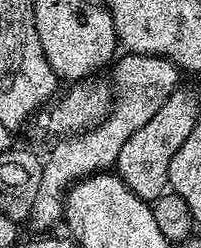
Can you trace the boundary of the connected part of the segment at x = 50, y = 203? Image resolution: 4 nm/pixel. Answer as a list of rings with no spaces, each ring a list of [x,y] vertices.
[[[123,53],[113,63],[114,78],[112,86],[114,99],[109,116],[98,126],[67,137],[45,159],[40,180],[40,192],[36,194],[36,204],[32,208],[28,222],[34,225],[38,232],[50,232],[57,222],[61,223],[66,209],[66,196],[75,183],[117,167],[120,148],[128,144],[128,136],[132,136],[140,128],[148,124],[160,110],[168,96],[179,87],[180,71],[167,58],[149,54]]]

